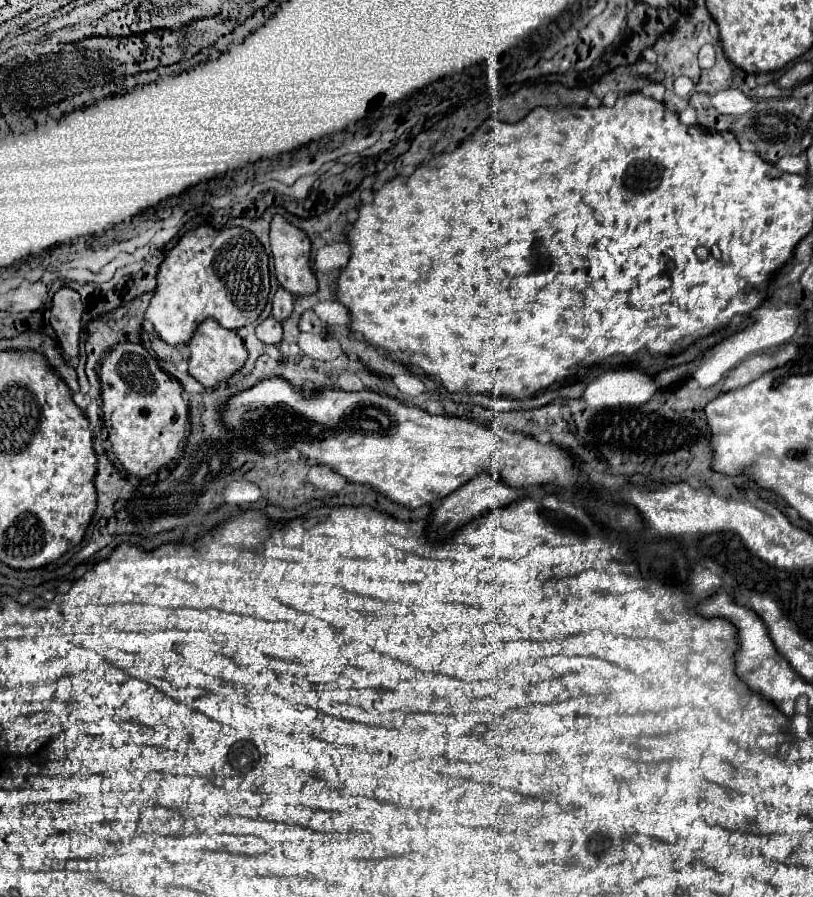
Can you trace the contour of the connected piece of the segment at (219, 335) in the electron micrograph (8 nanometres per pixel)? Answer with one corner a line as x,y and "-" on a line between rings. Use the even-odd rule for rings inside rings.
206,319
204,323
200,323
188,347
190,347
190,375
206,389
216,389
220,383
228,381
234,373
238,373
244,367
248,359
246,347
242,339
236,335
236,331
220,327
214,319

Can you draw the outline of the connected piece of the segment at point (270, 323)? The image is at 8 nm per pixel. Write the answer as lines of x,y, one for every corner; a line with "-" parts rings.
268,317
256,327
256,335
266,345
278,345
282,341
282,325
274,317

